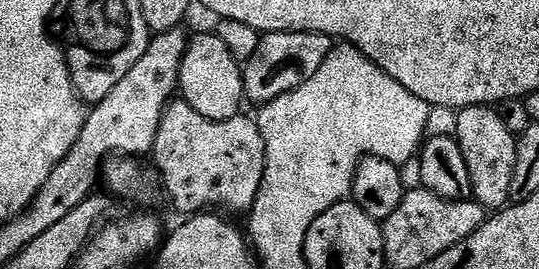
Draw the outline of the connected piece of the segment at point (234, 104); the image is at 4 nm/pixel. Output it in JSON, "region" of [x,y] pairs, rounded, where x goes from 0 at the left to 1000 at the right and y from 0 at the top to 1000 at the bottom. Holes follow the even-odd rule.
{"region":[[[397,119],[371,126],[354,145],[334,242],[332,346],[340,375],[360,401],[382,446],[417,454],[447,420],[445,390],[455,390],[453,264],[447,234],[427,208],[427,178],[412,164],[412,149]],[[341,346],[341,349],[340,349]]]}

